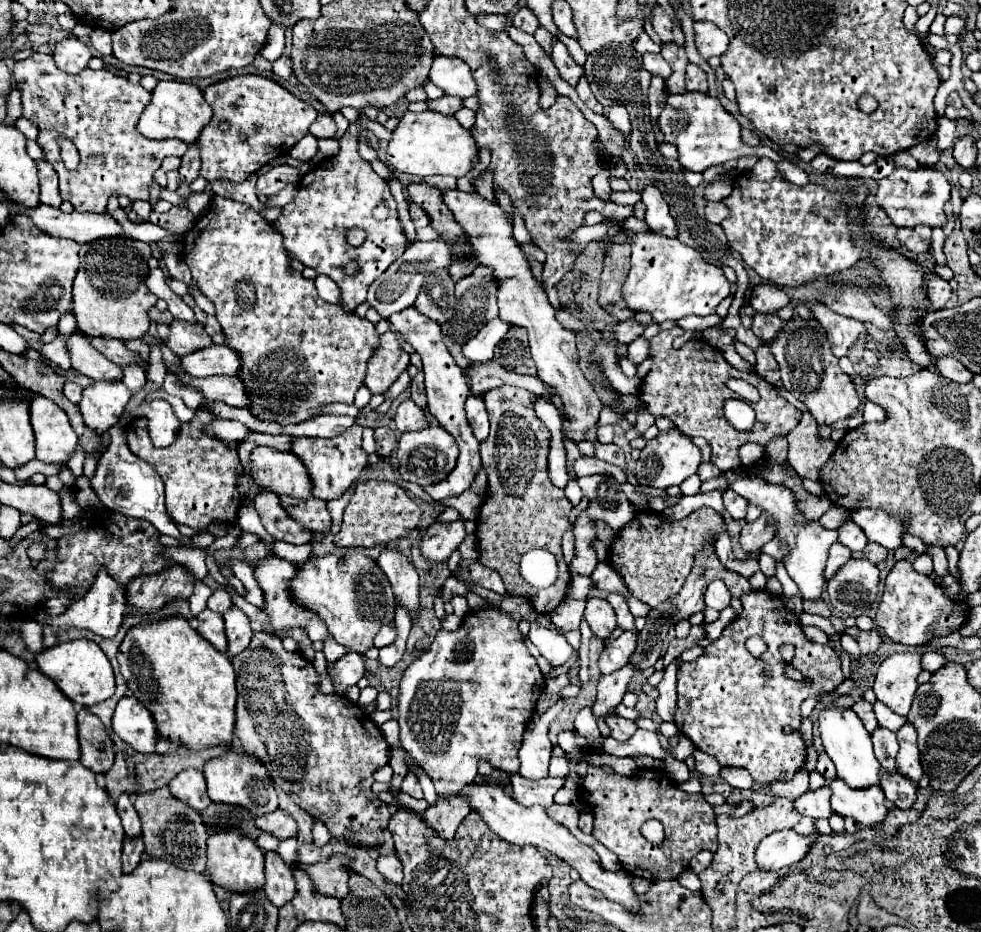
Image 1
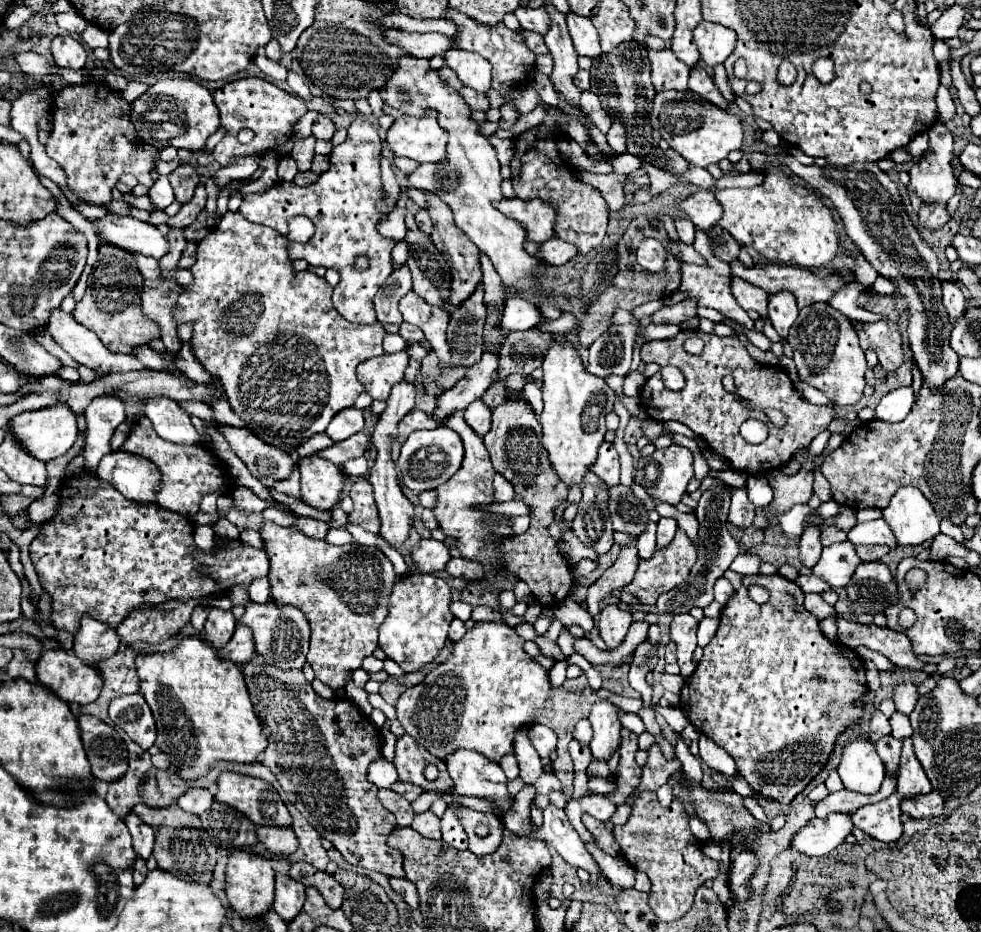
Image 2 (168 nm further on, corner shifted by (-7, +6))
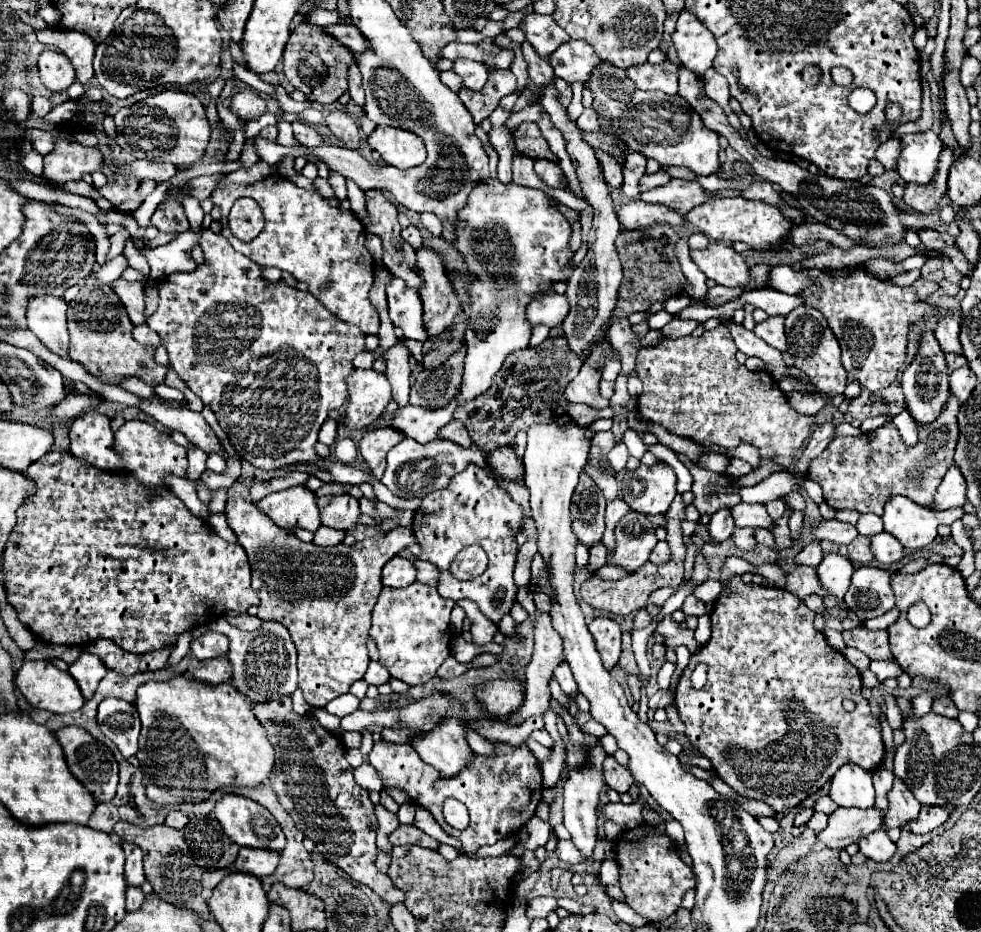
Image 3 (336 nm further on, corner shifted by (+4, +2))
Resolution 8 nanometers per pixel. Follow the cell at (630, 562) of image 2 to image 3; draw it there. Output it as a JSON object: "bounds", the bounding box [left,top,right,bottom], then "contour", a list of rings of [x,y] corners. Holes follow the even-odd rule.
{"bounds":[606,525,658,571],"contour":[[[618,525],[614,529],[614,535],[616,535],[616,547],[606,557],[606,561],[608,565],[622,565],[628,571],[636,571],[638,567],[642,567],[648,561],[650,551],[658,543],[654,529],[638,529],[636,525],[632,527]]]}

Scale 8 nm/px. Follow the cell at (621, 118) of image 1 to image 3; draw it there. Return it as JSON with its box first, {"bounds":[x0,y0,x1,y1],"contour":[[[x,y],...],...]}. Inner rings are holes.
{"bounds":[596,151,622,189],"contour":[[[596,151],[596,157],[604,169],[604,179],[606,183],[616,189],[622,185],[622,167],[620,163],[616,163],[616,159],[612,159],[612,155],[604,155],[602,151]]]}

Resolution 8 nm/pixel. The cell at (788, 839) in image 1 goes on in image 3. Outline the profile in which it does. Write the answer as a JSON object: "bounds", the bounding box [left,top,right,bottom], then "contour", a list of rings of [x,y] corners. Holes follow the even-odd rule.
{"bounds":[816,807,882,849],"contour":[[[876,807],[870,809],[836,809],[828,815],[828,827],[816,833],[816,839],[830,849],[844,849],[860,837],[876,831],[882,815]]]}

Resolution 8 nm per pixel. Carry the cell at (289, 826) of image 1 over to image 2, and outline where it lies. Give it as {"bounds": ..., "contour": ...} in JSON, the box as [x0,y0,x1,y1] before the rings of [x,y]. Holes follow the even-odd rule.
{"bounds":[257,827,299,857],"contour":[[[257,827],[257,841],[265,845],[269,857],[289,857],[299,847],[299,841],[289,827]]]}

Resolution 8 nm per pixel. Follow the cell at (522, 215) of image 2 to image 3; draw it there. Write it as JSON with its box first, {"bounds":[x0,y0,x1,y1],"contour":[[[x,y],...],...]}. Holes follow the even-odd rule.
{"bounds":[390,179,572,443],"contour":[[[486,179],[470,193],[464,211],[460,211],[460,221],[462,223],[456,227],[456,249],[466,257],[466,271],[476,277],[476,283],[468,285],[472,311],[464,333],[468,341],[466,365],[460,395],[456,395],[448,407],[432,411],[406,405],[396,411],[390,425],[418,443],[434,441],[436,431],[452,421],[460,403],[468,403],[488,391],[492,377],[500,371],[506,355],[528,347],[532,326],[524,317],[526,306],[535,294],[550,289],[552,281],[566,281],[570,277],[570,273],[562,273],[562,269],[572,259],[572,253],[568,251],[572,231],[564,215],[552,205],[552,197],[544,191]]]}

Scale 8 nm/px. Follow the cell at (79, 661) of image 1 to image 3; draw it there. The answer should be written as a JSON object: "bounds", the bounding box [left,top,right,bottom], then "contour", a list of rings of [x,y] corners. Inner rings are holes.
{"bounds":[16,661,86,713],"contour":[[[24,661],[16,673],[16,687],[34,709],[46,709],[52,713],[74,713],[86,703],[72,675],[68,675],[68,671],[60,671],[50,661]]]}

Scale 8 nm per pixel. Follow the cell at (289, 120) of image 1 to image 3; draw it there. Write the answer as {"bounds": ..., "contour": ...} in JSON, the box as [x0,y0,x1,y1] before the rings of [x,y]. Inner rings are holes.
{"bounds":[230,89,268,121],"contour":[[[244,89],[232,97],[230,111],[234,115],[242,117],[244,121],[252,121],[252,119],[258,119],[260,115],[264,115],[268,111],[268,105],[266,105],[266,99],[260,97],[260,93],[256,93],[252,89]]]}

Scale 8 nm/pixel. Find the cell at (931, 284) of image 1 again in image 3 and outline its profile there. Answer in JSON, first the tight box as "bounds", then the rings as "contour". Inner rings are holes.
{"bounds":[934,311,962,353],"contour":[[[942,311],[938,319],[938,327],[934,331],[944,353],[962,353],[962,345],[958,341],[960,335],[960,317],[954,317],[950,311]]]}

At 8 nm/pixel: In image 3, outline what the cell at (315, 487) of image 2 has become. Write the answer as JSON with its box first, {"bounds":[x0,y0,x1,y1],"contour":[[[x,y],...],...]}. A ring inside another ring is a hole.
{"bounds":[256,485,320,533],"contour":[[[298,485],[286,491],[272,493],[256,503],[278,527],[292,533],[294,527],[316,531],[320,523],[320,509],[314,491],[306,485]]]}

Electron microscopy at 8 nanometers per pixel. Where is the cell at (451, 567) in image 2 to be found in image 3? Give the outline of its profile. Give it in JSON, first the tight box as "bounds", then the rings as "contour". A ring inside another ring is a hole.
{"bounds":[414,559,440,587],"contour":[[[416,559],[414,565],[418,569],[418,581],[426,583],[430,587],[436,587],[436,583],[440,579],[440,569],[434,563],[426,563],[426,561],[420,561],[420,559]]]}

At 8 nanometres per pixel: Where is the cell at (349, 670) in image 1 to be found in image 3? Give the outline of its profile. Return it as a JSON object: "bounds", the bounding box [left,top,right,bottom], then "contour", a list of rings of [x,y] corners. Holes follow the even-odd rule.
{"bounds":[364,661,390,687],"contour":[[[372,661],[372,663],[368,665],[368,671],[366,671],[364,679],[366,679],[366,683],[370,683],[370,685],[376,685],[376,687],[378,687],[378,685],[382,685],[382,683],[388,683],[390,673],[388,673],[380,663]]]}

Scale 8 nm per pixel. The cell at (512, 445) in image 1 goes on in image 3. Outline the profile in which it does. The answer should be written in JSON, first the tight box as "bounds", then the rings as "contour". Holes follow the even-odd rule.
{"bounds":[486,445,524,483],"contour":[[[514,445],[504,447],[504,451],[492,451],[492,455],[486,455],[486,459],[496,481],[510,479],[514,483],[524,483],[524,465],[522,459],[516,455]]]}

